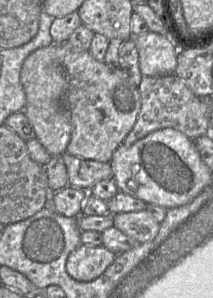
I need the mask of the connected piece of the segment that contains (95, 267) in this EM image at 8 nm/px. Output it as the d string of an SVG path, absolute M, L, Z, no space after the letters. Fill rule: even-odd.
M80 245L66 261L67 273L76 281L90 282L98 278L110 266L116 255L104 246Z

